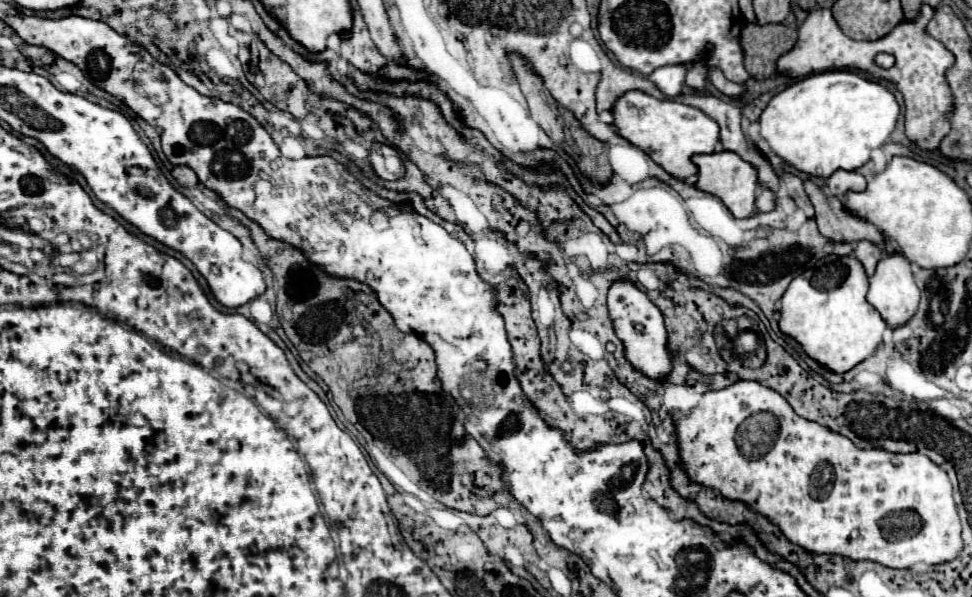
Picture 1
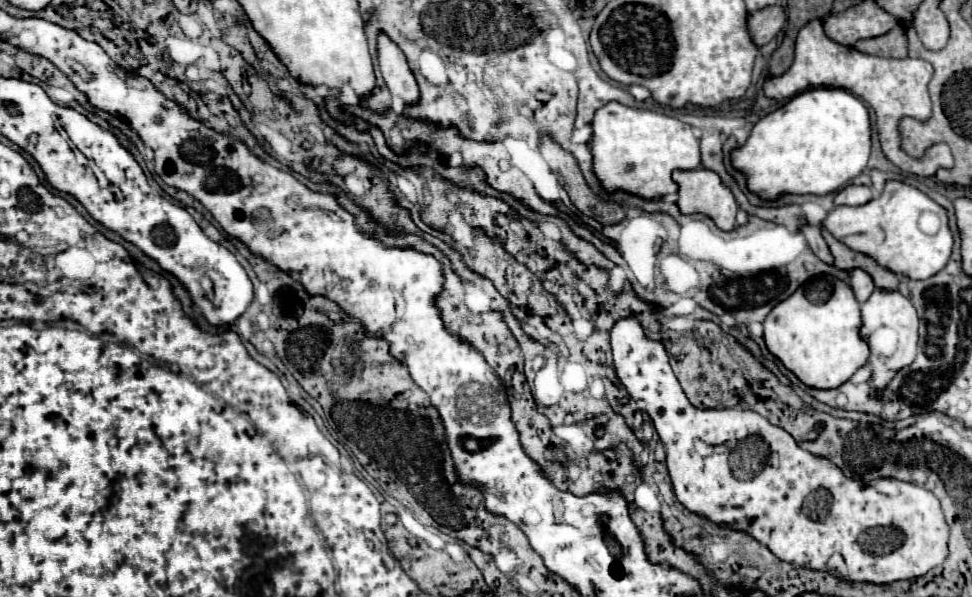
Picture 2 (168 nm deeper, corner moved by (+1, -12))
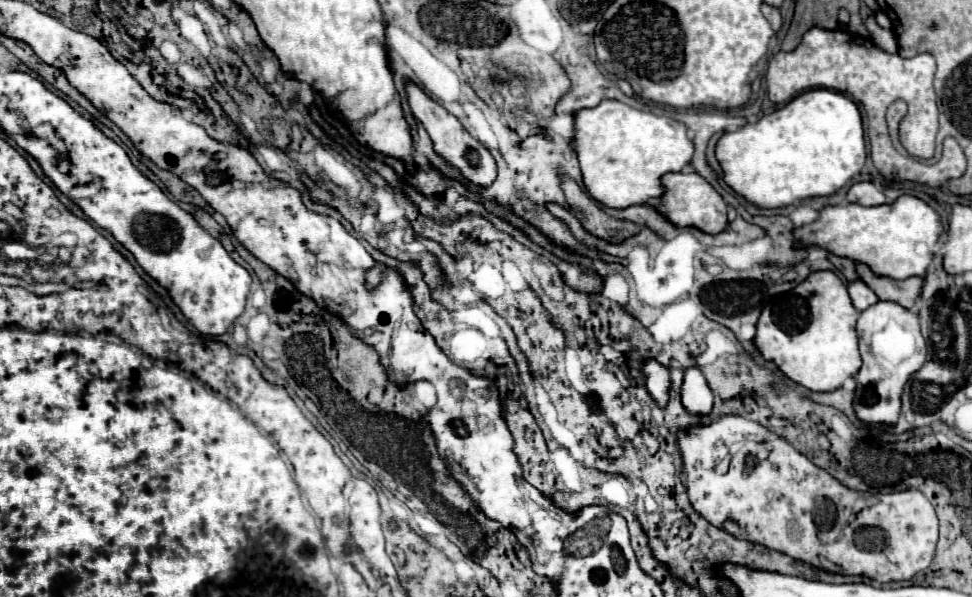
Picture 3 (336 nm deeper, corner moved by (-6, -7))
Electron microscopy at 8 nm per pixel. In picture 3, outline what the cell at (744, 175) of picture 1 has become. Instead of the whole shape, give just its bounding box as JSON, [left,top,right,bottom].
[657,170,727,234]

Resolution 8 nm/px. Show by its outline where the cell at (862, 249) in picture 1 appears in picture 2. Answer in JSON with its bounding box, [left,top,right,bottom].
[850,269,874,303]

